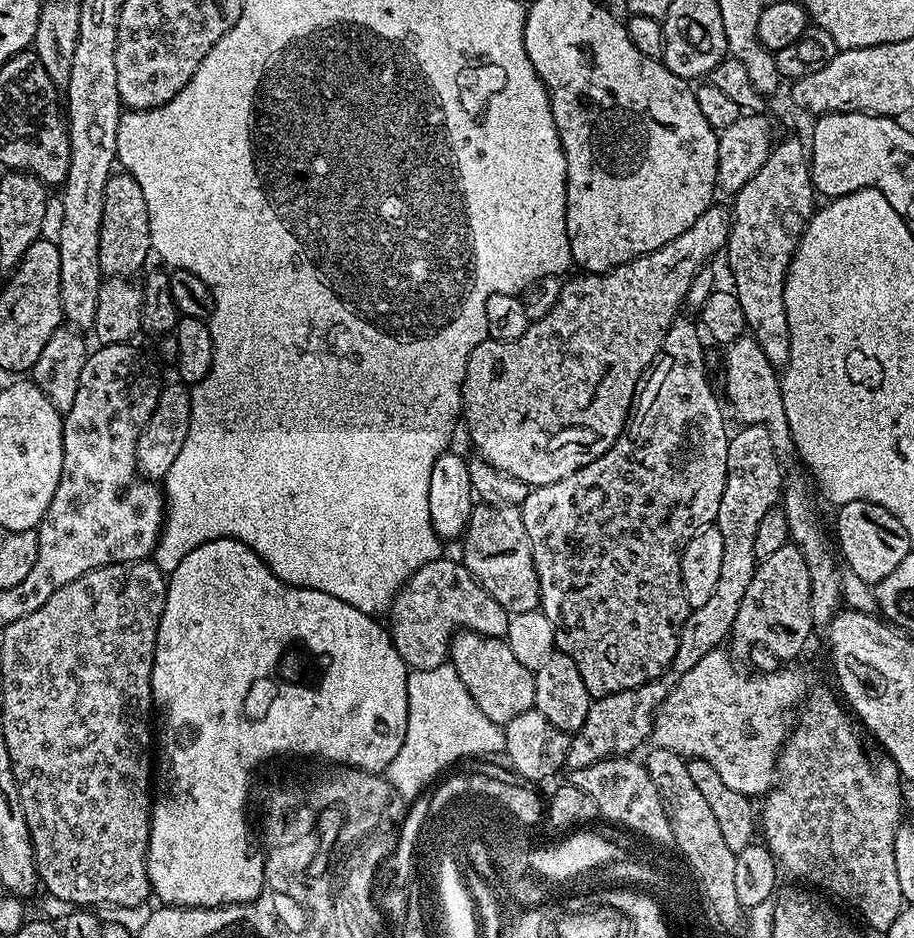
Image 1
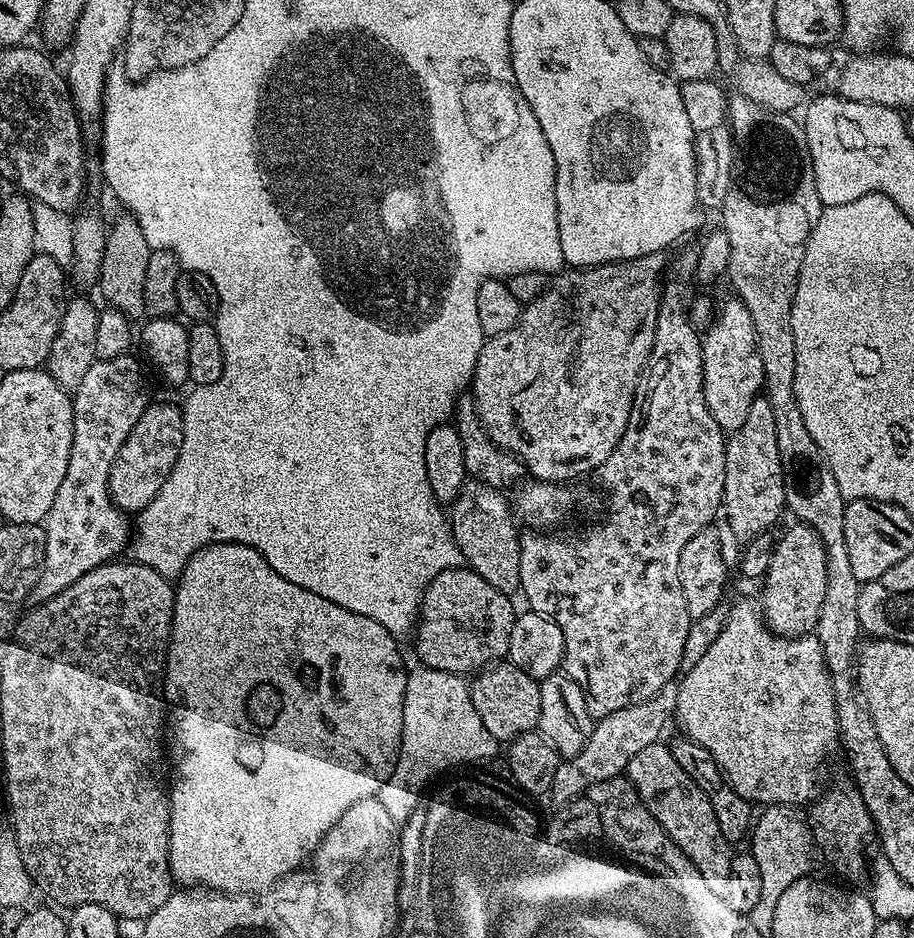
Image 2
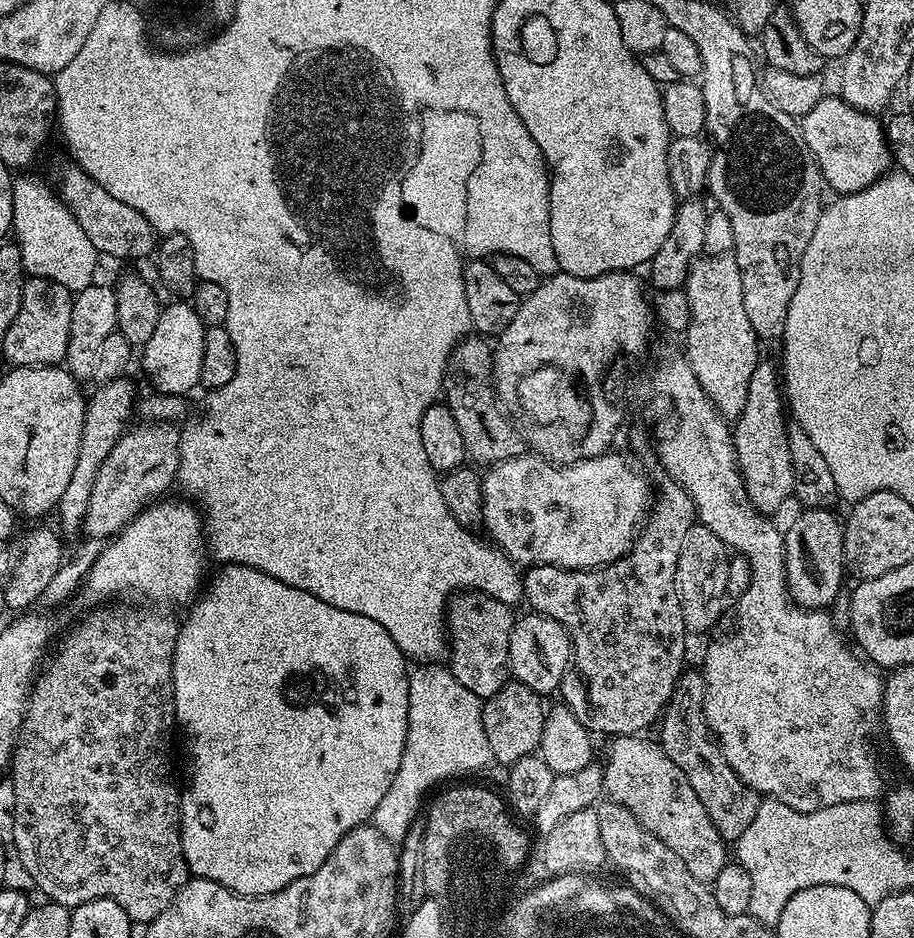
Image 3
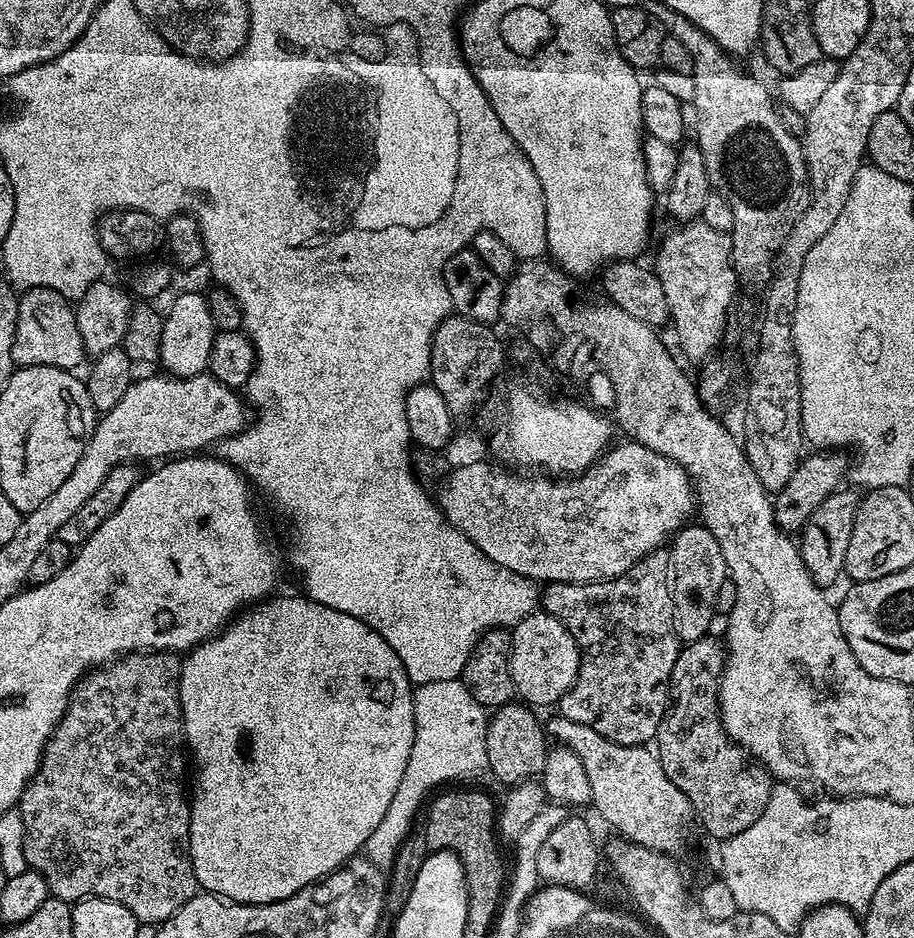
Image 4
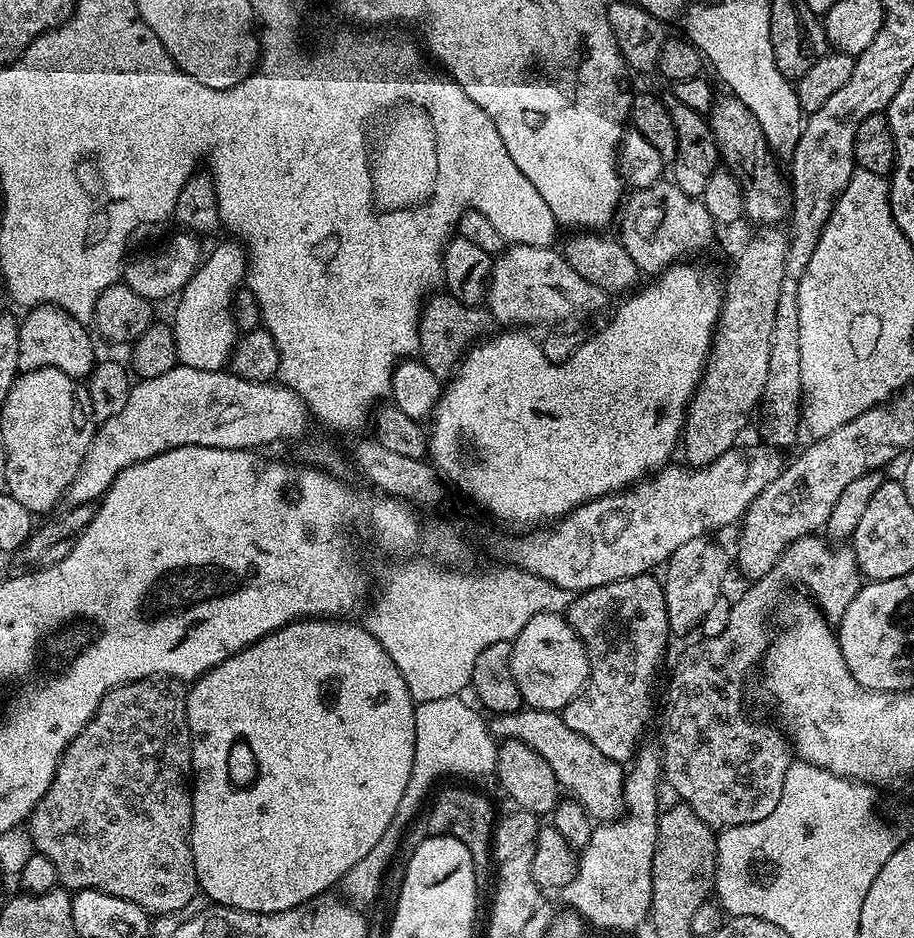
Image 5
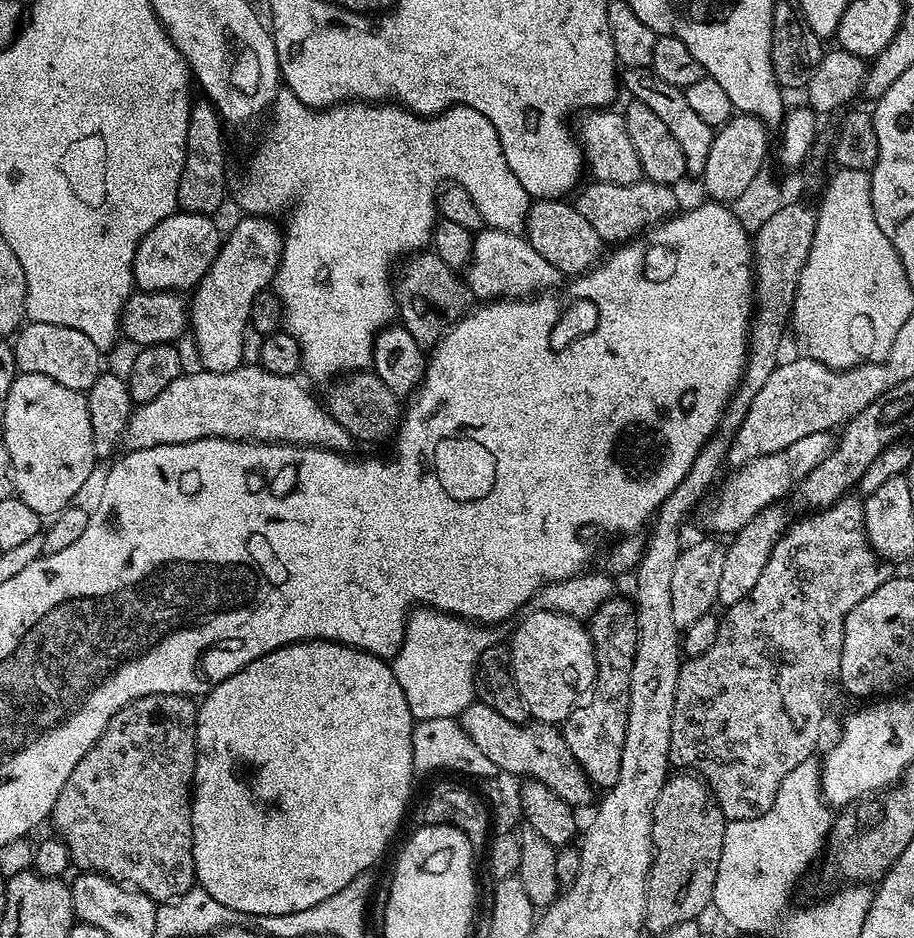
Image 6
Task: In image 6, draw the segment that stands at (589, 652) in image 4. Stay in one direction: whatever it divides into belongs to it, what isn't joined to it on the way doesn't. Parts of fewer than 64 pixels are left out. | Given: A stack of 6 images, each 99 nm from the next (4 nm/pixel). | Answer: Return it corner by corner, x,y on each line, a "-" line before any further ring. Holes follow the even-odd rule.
631,599
607,600
587,621
586,627
596,651
596,682
587,703
564,719
562,735
589,781
597,789
607,790
618,782
618,770
622,770
622,746
626,742
630,706
630,670
638,646
636,605

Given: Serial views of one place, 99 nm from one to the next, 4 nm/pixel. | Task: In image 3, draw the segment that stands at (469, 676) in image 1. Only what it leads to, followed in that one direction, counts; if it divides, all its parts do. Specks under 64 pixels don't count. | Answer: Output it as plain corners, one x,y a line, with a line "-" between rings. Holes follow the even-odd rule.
509,682
502,690
483,701
482,726
497,765
510,766
539,749
546,715
546,704
540,700
543,700
541,693
530,690
525,684

